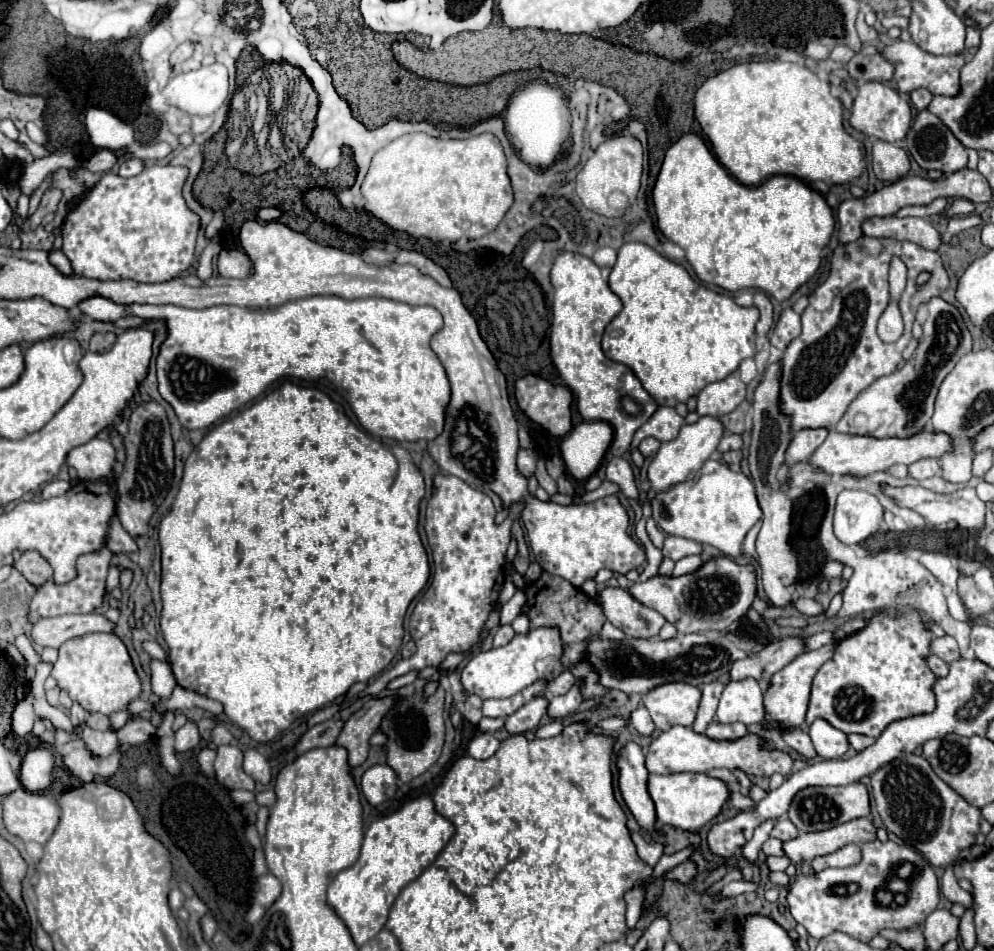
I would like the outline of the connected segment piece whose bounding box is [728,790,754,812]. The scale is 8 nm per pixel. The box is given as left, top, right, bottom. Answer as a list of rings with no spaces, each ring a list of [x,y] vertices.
[[[730,790],[730,804],[734,806],[734,808],[738,808],[740,812],[742,810],[746,810],[746,808],[754,808],[754,802],[748,798],[748,796],[744,796],[744,794],[740,794],[738,790]]]

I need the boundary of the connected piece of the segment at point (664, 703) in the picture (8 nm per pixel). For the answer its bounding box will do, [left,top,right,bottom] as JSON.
[644,682,702,730]

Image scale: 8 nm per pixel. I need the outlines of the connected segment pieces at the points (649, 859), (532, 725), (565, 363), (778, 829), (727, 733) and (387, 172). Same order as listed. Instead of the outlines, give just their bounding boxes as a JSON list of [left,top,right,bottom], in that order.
[[630,832,662,866],[504,698,548,734],[550,254,658,456],[770,816,798,842],[706,722,746,740],[362,132,514,242]]

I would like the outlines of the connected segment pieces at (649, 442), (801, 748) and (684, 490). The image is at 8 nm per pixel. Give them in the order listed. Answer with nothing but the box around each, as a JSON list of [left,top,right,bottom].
[[638,438,660,458],[780,728,818,758],[650,458,762,558]]

